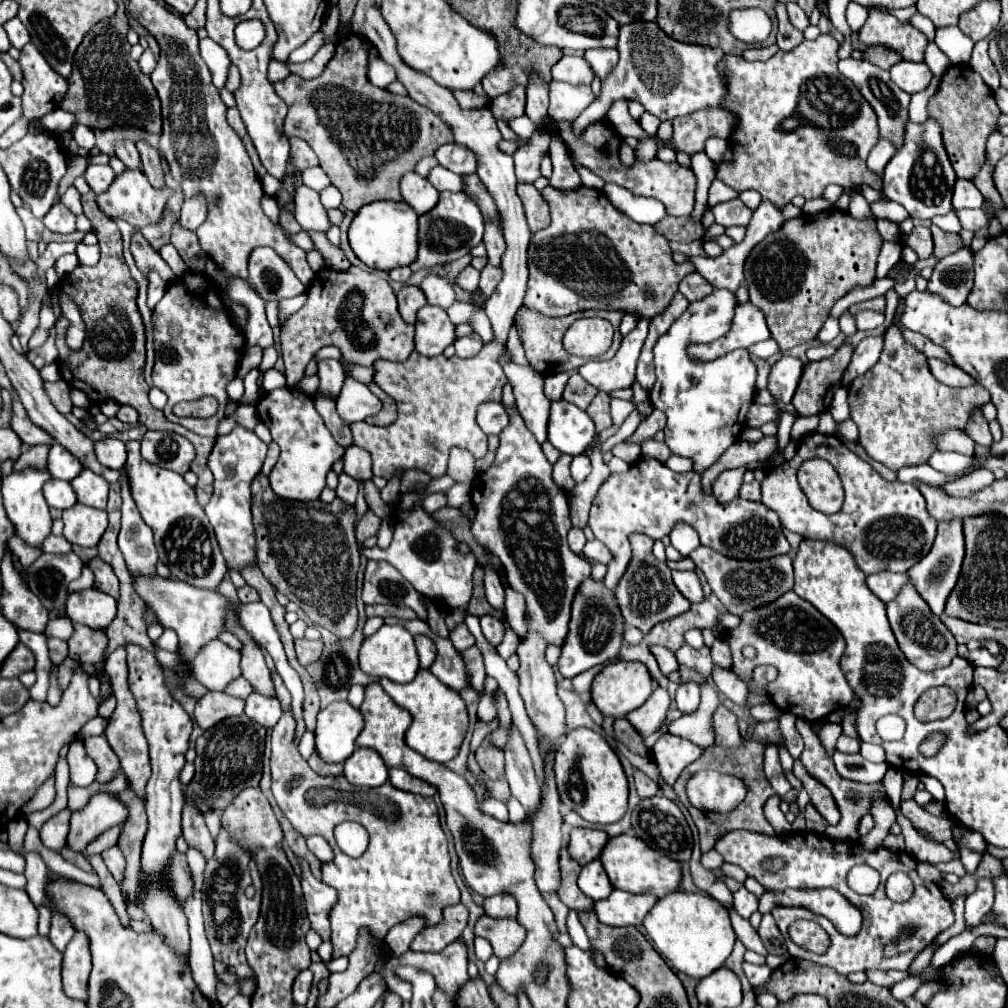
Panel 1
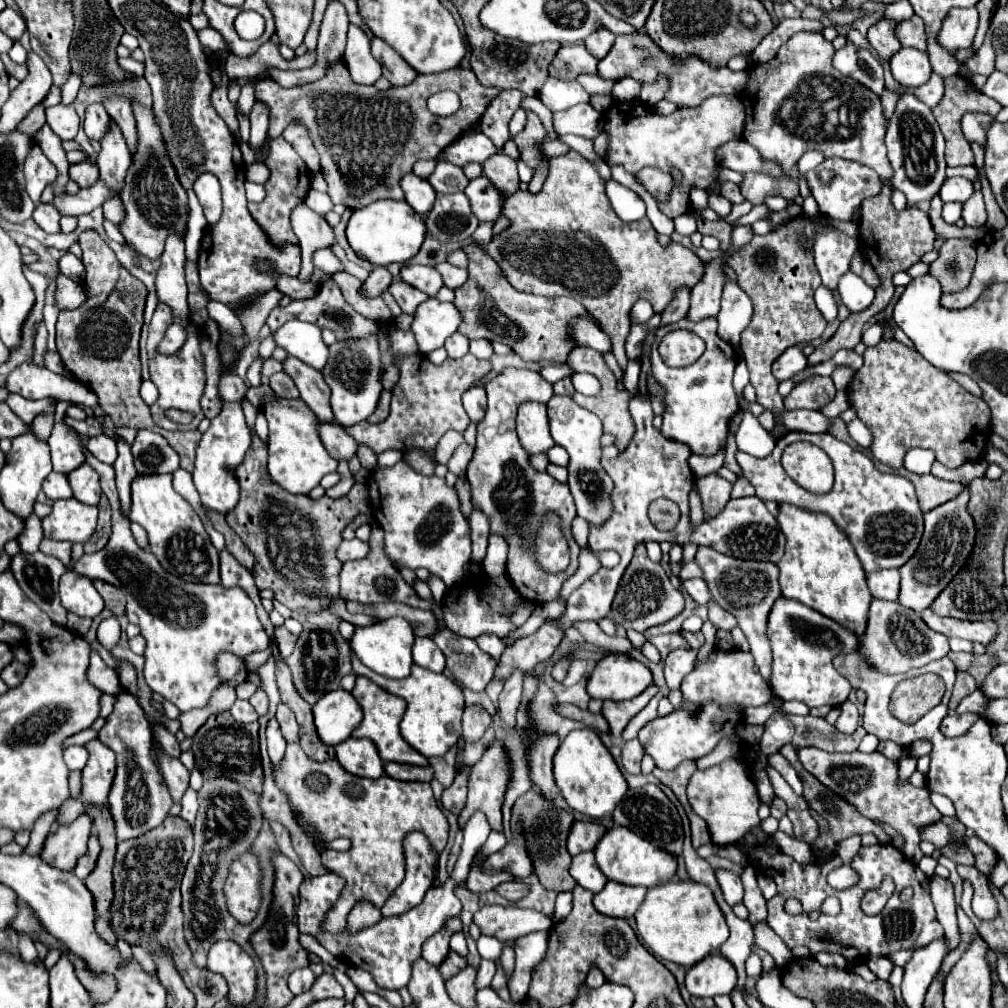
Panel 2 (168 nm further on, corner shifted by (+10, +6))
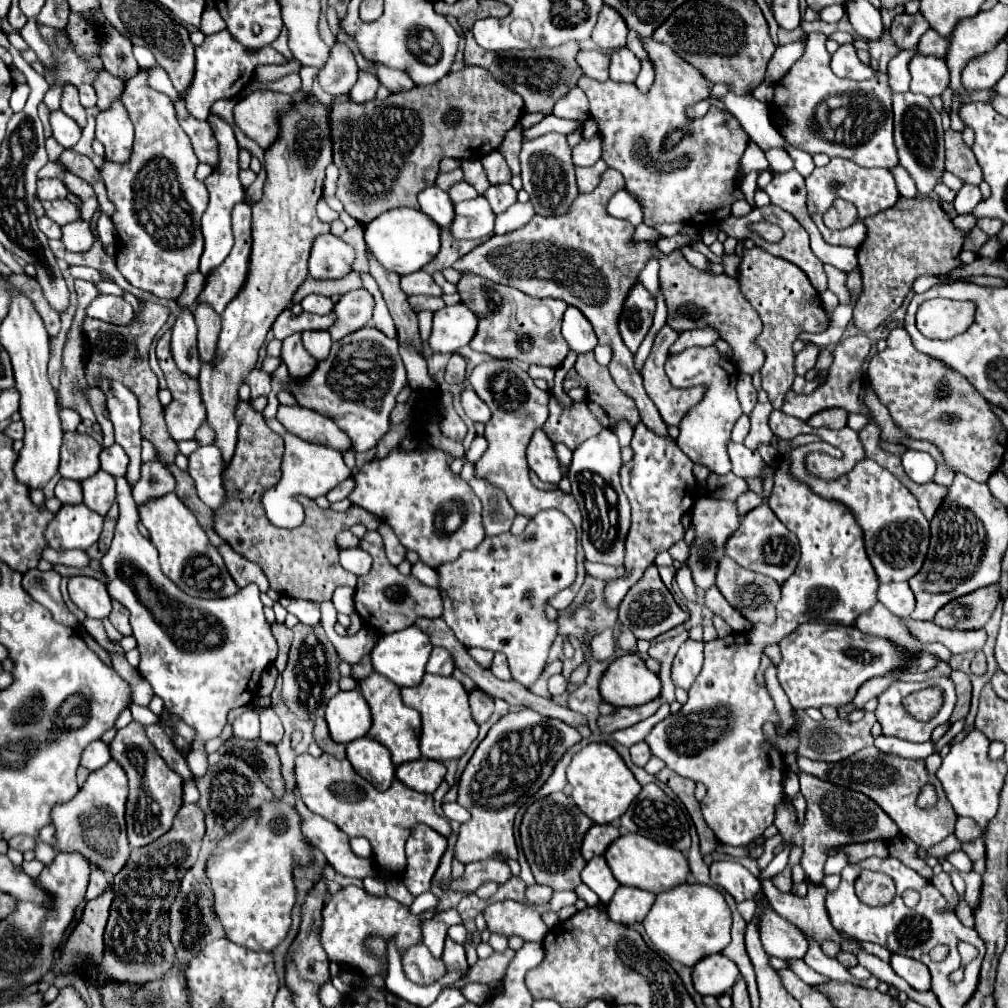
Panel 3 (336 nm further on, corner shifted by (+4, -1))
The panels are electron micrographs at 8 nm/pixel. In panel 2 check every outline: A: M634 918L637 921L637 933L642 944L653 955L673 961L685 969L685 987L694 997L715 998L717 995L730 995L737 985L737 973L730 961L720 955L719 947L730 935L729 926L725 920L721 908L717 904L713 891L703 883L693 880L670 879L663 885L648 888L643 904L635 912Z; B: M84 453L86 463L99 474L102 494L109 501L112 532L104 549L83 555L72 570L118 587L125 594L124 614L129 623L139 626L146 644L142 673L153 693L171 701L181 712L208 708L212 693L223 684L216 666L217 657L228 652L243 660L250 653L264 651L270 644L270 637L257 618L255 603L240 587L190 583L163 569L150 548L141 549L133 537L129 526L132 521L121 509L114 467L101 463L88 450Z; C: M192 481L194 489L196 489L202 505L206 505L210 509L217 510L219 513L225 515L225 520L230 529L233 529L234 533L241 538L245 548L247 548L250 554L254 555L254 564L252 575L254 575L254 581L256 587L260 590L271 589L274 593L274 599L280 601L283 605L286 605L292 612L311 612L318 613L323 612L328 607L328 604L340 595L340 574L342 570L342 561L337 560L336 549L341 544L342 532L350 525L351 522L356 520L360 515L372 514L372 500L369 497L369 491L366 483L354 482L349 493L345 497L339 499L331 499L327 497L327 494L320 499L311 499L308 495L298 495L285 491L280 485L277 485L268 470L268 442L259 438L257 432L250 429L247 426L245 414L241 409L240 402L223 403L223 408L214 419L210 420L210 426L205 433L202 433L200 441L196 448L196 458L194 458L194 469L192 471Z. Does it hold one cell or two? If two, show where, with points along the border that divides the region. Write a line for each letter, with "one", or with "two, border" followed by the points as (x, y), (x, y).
A: two, border (718, 952), (711, 952), (695, 962), (689, 969)
B: one
C: two, border (253, 431), (247, 450), (231, 473), (239, 489), (238, 501), (223, 513)

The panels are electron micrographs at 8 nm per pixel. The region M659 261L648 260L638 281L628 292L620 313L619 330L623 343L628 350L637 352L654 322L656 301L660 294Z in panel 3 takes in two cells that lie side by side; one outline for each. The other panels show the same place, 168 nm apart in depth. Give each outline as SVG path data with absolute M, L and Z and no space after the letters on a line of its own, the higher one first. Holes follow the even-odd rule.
M656 259L648 260L637 281L647 289L647 292L650 292L650 296L654 297L656 301L660 294L659 267L659 261Z
M636 282L624 300L623 312L620 313L619 330L623 343L628 350L637 352L654 322L656 300L650 296L642 284Z

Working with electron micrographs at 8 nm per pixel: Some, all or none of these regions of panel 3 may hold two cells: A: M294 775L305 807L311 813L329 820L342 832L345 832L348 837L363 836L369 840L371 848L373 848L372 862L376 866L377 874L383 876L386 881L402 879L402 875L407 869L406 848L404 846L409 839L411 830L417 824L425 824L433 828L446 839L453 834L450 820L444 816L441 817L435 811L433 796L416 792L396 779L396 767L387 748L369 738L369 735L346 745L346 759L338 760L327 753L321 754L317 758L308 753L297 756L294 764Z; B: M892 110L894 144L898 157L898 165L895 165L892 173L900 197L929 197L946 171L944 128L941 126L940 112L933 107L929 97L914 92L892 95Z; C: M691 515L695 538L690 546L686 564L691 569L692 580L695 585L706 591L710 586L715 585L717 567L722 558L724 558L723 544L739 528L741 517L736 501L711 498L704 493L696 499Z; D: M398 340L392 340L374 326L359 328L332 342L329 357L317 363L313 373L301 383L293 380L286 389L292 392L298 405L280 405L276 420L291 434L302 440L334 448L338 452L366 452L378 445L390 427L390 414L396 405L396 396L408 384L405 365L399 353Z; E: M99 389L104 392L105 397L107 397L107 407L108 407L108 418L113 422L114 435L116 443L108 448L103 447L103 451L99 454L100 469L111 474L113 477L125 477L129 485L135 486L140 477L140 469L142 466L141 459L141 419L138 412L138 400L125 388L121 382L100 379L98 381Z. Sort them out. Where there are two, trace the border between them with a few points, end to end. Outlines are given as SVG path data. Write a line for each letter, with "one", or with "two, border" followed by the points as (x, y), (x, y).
A: two, border (346, 758), (363, 778), (379, 790), (384, 790), (395, 778)
B: two, border (897, 165), (900, 165), (910, 176), (918, 196)
C: one
D: two, border (298, 405), (314, 409), (329, 418), (348, 437), (354, 450)
E: two, border (116, 442), (128, 458), (125, 476)

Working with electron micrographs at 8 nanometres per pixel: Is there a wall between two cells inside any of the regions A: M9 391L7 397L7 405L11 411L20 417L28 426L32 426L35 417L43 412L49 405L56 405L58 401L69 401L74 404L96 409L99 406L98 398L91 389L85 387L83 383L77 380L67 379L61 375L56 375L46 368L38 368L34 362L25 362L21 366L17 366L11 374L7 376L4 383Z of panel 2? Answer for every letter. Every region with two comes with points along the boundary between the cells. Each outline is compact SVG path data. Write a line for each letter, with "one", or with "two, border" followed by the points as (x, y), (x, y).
A: two, border (9, 393), (16, 392), (30, 399), (39, 399), (51, 395), (58, 400)

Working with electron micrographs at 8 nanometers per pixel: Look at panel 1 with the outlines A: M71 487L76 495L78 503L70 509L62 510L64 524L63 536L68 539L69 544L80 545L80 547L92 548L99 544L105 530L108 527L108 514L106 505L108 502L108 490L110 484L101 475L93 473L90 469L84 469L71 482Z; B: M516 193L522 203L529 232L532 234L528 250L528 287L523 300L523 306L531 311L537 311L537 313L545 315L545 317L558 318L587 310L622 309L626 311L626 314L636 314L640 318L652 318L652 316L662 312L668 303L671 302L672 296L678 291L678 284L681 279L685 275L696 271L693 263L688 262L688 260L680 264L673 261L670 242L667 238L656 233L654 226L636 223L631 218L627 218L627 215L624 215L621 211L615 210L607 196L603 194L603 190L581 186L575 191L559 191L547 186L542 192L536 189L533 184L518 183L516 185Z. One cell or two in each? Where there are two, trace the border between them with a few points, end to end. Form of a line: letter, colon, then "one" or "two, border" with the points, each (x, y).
A: two, border (78, 502), (92, 506), (105, 510)
B: two, border (543, 192), (542, 195), (547, 201), (550, 211), (550, 223), (532, 234)

